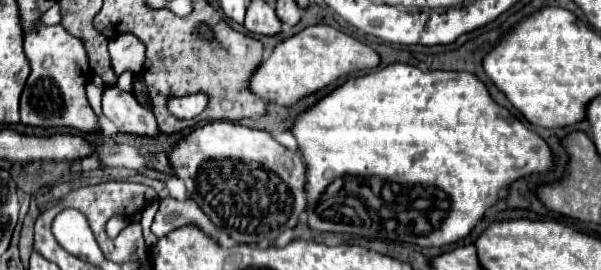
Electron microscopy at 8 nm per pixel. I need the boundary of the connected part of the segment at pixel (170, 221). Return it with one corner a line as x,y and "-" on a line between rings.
174,198
162,200
160,210
158,210
158,214
156,214
154,222
152,222
152,234
156,238
162,238
162,236
168,236
170,232
174,232
174,228
182,228
184,224
194,224
196,228
202,228
202,232
206,232
206,236
218,240
214,224
194,204
194,200
178,202

